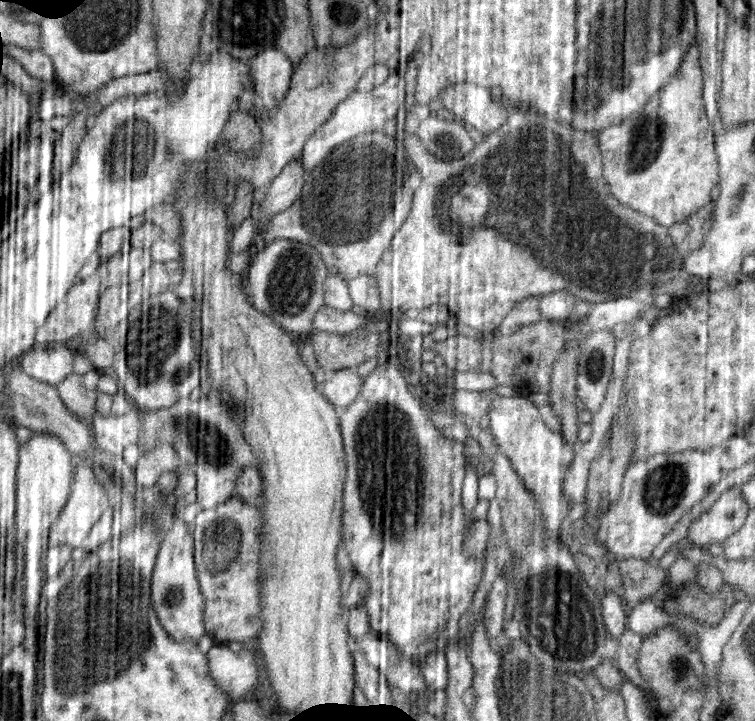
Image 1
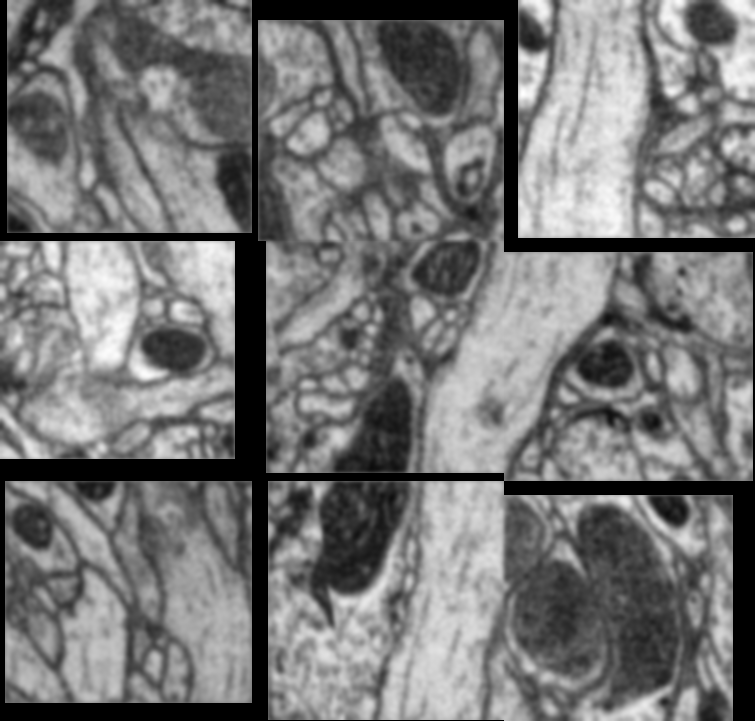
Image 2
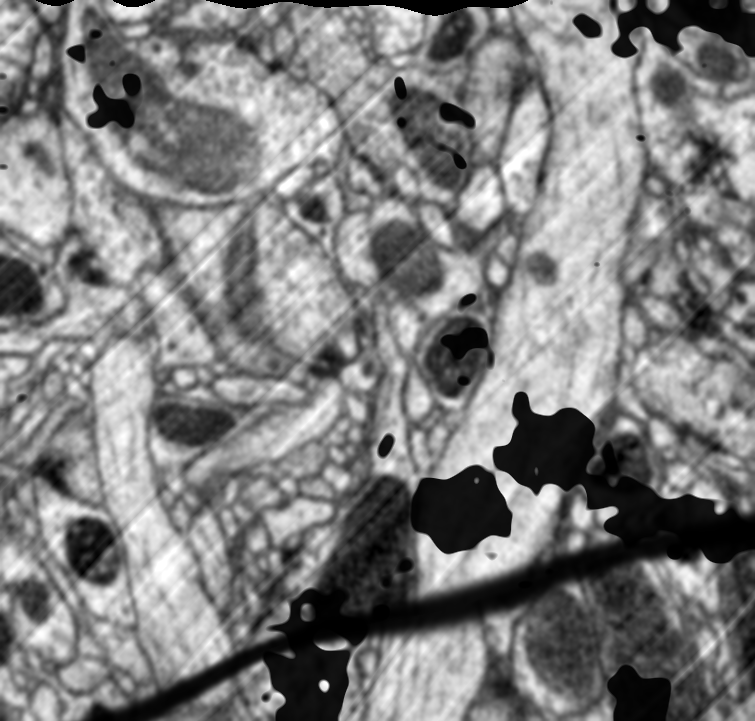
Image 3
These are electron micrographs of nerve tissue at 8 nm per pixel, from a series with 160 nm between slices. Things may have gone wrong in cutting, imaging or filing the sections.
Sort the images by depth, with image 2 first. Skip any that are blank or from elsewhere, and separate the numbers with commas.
2, 3, 1

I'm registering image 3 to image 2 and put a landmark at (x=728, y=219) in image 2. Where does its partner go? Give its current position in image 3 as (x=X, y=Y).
(x=725, y=332)

